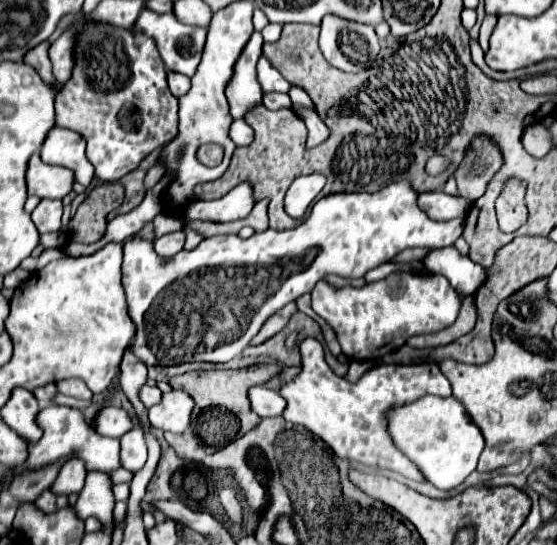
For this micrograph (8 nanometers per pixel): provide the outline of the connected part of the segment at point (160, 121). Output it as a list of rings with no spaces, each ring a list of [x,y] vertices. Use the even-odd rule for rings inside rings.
[[[79,21],[79,31],[75,35],[75,53],[73,53],[73,71],[71,79],[59,89],[55,97],[55,117],[57,127],[73,129],[85,137],[89,143],[87,157],[93,163],[95,177],[105,183],[115,183],[133,171],[151,151],[163,147],[177,135],[177,111],[179,101],[171,95],[167,87],[167,73],[161,61],[161,55],[155,47],[155,41],[141,33],[137,25],[131,29],[117,27],[111,23],[89,23]]]

